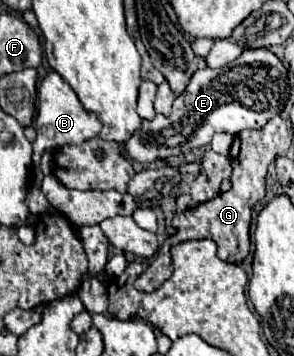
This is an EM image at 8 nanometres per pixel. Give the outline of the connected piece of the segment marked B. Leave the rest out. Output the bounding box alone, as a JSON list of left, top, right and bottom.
[32,72,101,166]

